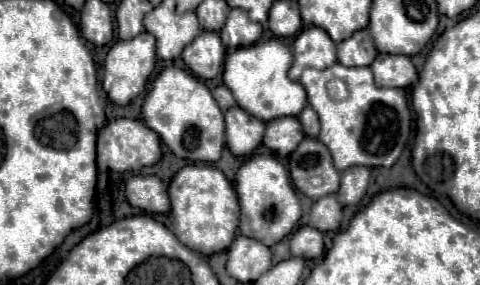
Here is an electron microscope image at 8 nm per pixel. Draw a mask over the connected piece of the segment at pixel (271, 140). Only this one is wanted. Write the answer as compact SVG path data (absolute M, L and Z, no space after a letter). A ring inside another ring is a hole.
M284 116L266 122L266 134L264 134L264 144L274 150L278 156L288 156L298 148L302 142L304 132L302 124L294 116Z

